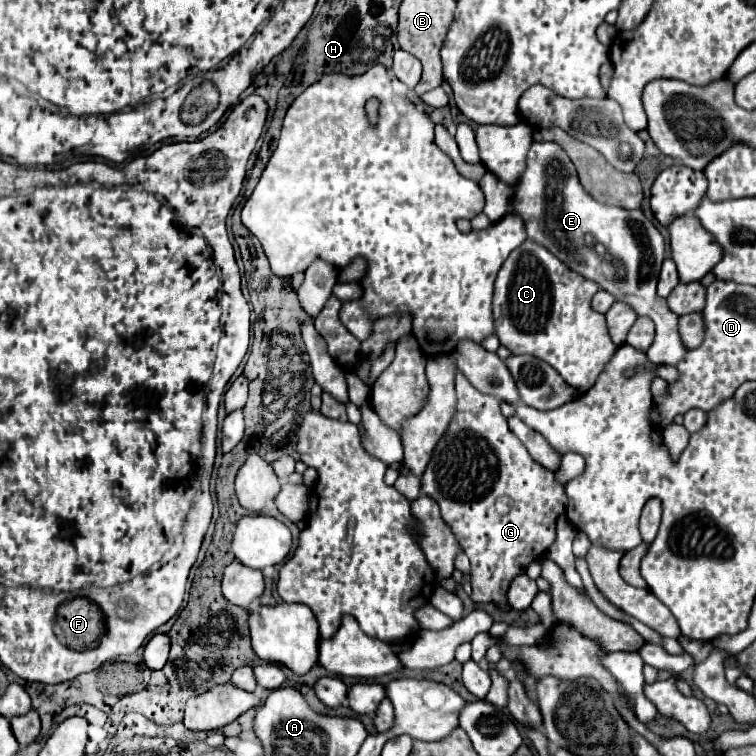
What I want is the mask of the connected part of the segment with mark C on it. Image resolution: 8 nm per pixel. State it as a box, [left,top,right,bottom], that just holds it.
[493,239,617,389]

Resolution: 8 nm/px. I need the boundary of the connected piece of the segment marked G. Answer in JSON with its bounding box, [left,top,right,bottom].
[421,373,567,605]

